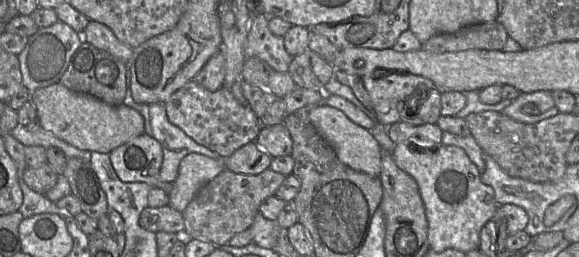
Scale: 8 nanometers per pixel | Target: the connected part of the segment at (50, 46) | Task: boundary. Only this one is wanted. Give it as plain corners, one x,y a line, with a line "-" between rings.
59,20
49,27
38,28
34,35
28,37
27,45
17,55
22,74
22,85
32,92
42,87
58,84
67,68
70,57
82,42
81,34

